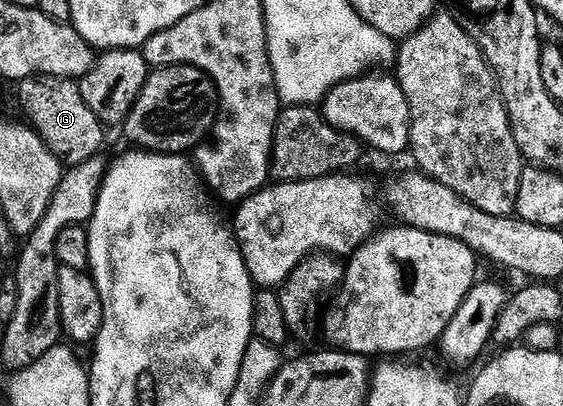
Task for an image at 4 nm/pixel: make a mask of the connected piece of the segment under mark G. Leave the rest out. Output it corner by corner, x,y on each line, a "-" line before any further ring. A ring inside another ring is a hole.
26,77
18,82
19,103
28,117
30,128
38,133
47,150
59,158
64,166
74,167
100,156
103,149
105,127
89,111
89,103
79,90
78,80
69,77

